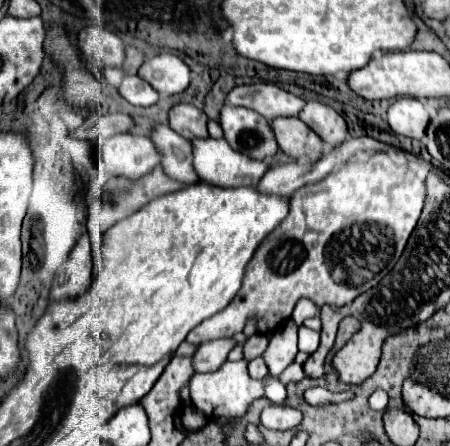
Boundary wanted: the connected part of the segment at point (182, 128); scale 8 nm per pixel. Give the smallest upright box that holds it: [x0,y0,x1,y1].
[170,104,208,138]

